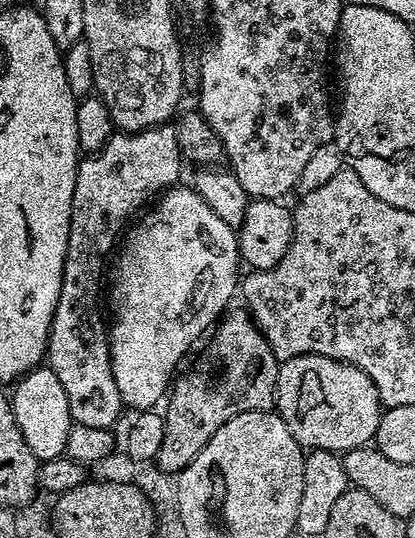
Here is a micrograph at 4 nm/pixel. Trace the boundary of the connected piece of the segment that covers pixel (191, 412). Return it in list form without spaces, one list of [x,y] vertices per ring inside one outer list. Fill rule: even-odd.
[[[238,307],[224,312],[210,333],[211,360],[219,369],[215,373],[187,372],[183,377],[180,375],[169,389],[169,395],[165,400],[167,412],[162,413],[165,438],[161,438],[161,450],[157,450],[154,459],[155,466],[162,471],[177,474],[185,470],[185,466],[189,466],[189,462],[193,462],[193,458],[201,454],[205,442],[209,442],[209,438],[213,438],[213,434],[217,434],[217,430],[221,430],[225,422],[229,422],[229,418],[246,412],[269,412],[275,408],[275,387],[281,375],[281,361],[273,354],[269,342],[265,342],[251,313],[246,307]]]

